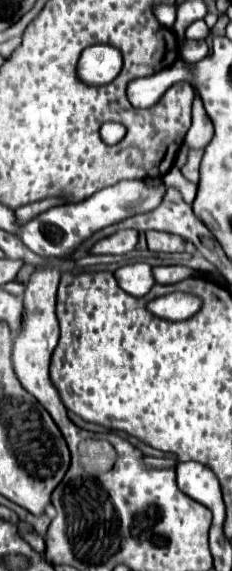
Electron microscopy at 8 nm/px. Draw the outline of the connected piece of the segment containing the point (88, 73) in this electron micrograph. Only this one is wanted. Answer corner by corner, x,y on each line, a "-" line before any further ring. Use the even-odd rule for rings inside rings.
112,45
86,47
78,59
76,75
86,85
106,85
118,75
122,53

